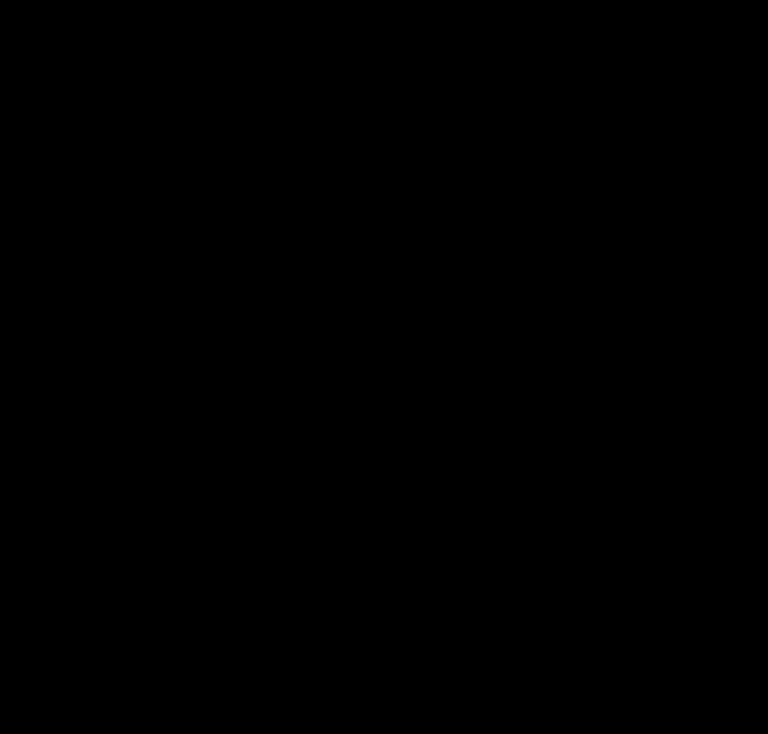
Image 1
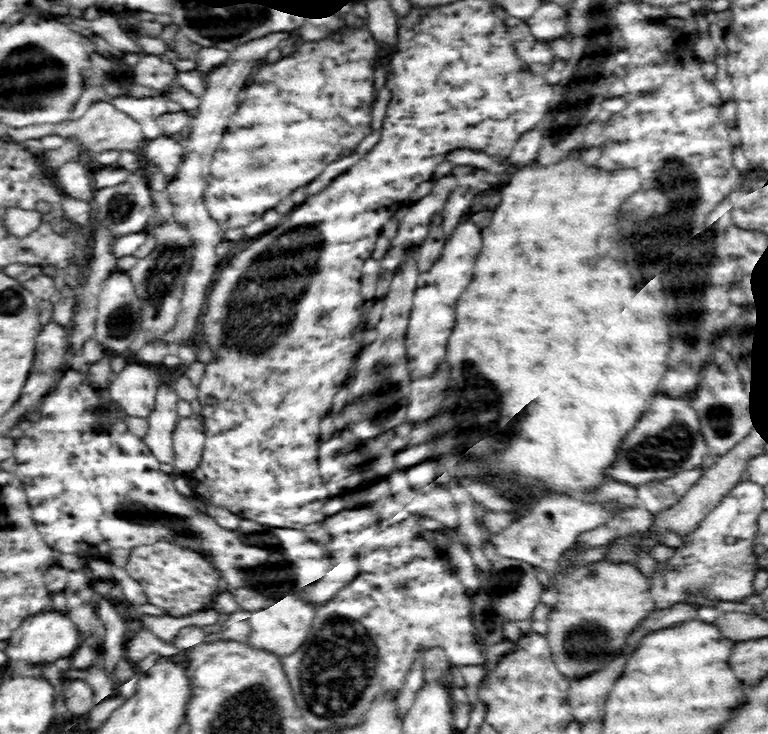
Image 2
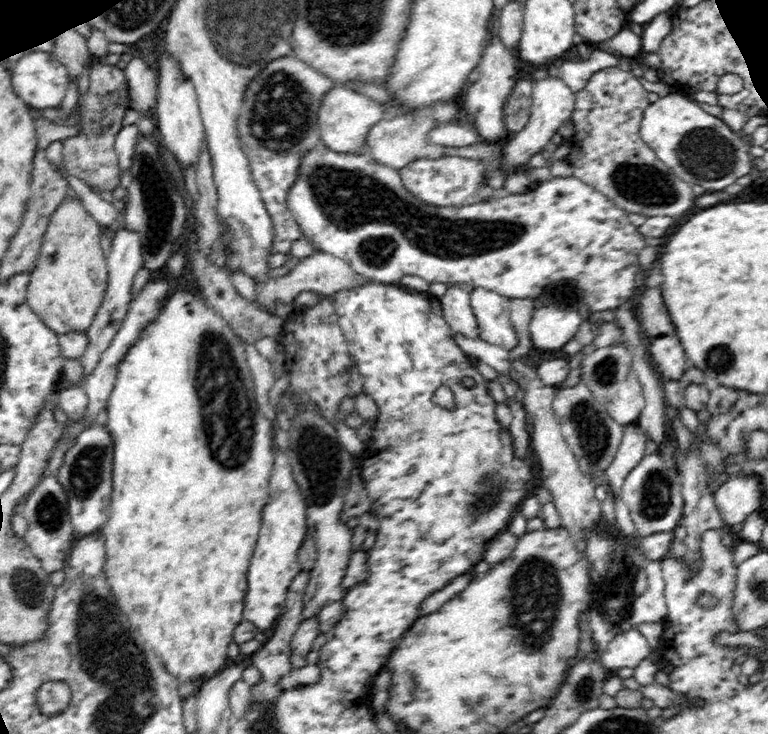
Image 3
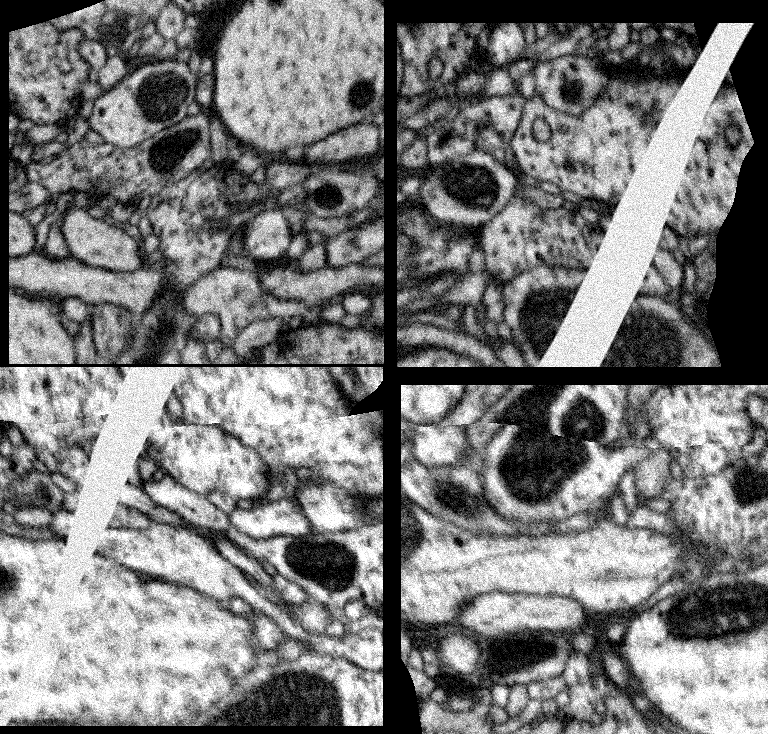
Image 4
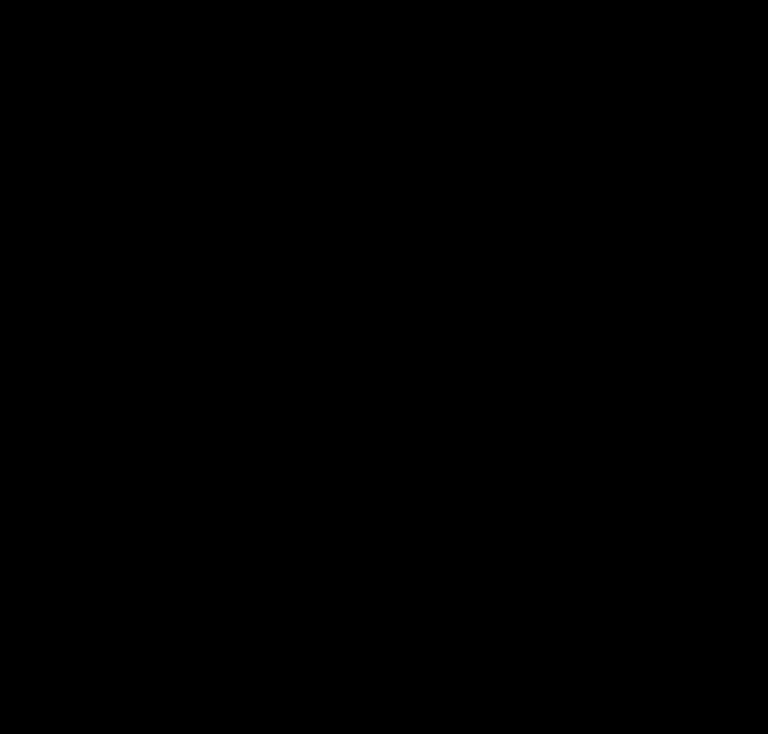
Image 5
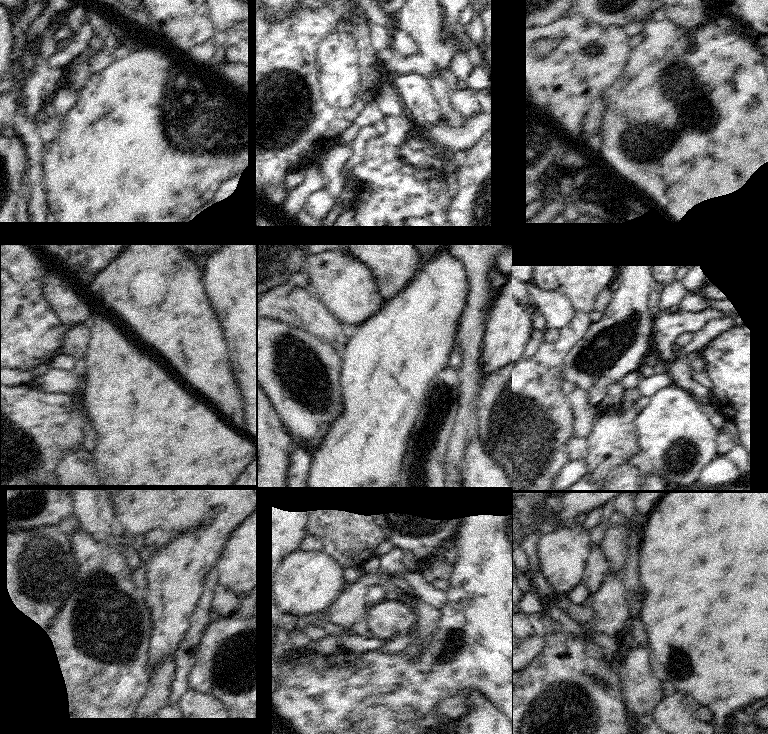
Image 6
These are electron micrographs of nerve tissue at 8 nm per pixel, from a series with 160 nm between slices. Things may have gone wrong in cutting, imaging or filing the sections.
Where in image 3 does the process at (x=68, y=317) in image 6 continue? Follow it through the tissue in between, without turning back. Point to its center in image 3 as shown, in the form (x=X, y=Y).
(x=64, y=292)

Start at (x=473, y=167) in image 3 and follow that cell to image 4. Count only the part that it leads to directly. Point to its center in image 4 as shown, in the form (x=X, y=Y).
(x=110, y=328)

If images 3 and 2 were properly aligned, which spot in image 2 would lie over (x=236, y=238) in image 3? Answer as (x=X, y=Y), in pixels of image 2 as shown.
(x=427, y=557)

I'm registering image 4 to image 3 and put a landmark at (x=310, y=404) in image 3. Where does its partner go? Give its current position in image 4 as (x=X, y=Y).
(x=765, y=518)

